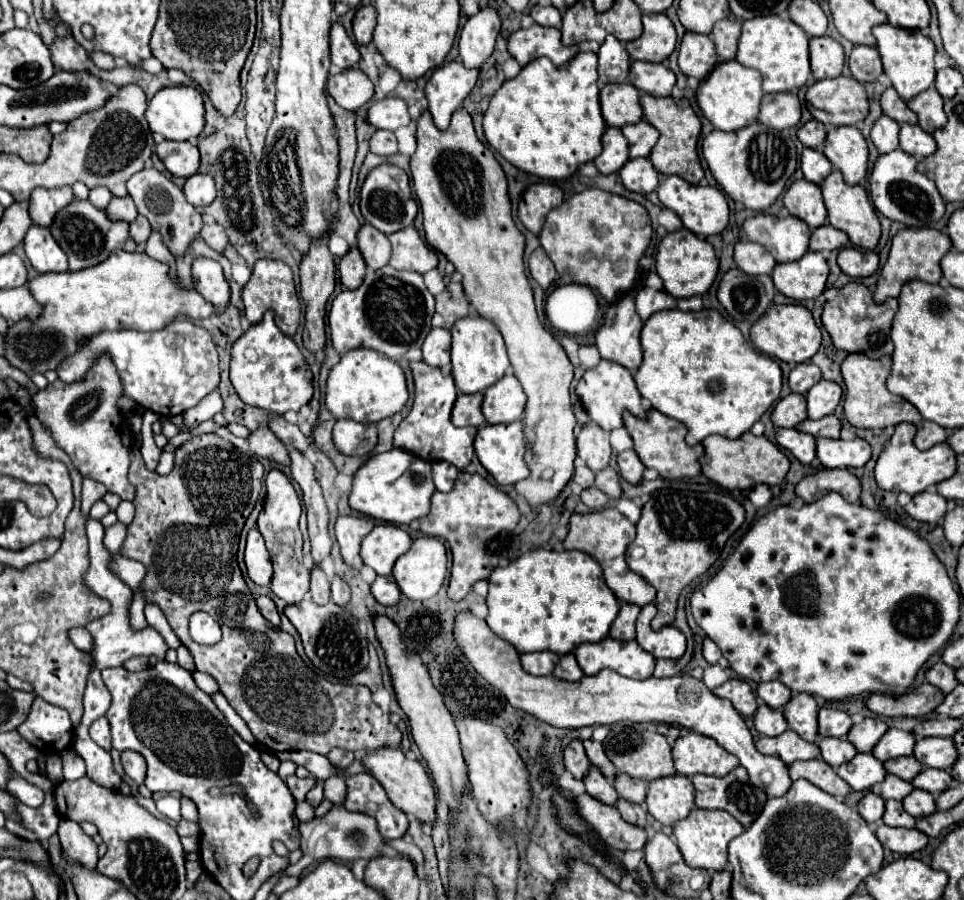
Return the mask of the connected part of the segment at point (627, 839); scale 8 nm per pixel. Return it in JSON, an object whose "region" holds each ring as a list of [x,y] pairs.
{"region":[[[589,794],[577,796],[575,804],[579,814],[595,828],[595,832],[601,836],[607,848],[625,852],[625,850],[641,850],[645,846],[647,830],[625,822],[621,814],[615,810],[615,806],[601,804]]]}

